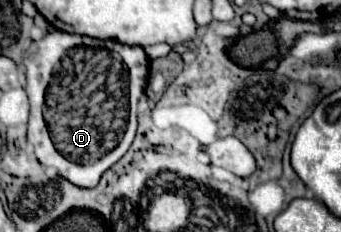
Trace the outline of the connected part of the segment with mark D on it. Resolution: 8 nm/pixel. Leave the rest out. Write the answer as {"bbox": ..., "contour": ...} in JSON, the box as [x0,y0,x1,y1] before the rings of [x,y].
{"bbox":[22,32,148,188],"contour":[[[52,32],[46,34],[42,40],[32,42],[30,48],[24,52],[22,60],[26,68],[26,92],[30,98],[30,122],[28,122],[28,142],[34,146],[34,154],[42,166],[52,166],[58,170],[62,178],[72,182],[74,186],[80,188],[94,188],[106,168],[112,168],[130,148],[134,136],[136,136],[136,122],[128,122],[130,118],[130,102],[128,98],[136,95],[138,99],[142,96],[148,82],[148,58],[146,52],[140,46],[124,46],[120,42],[112,40],[96,40],[80,34],[68,34],[68,32]]]}

